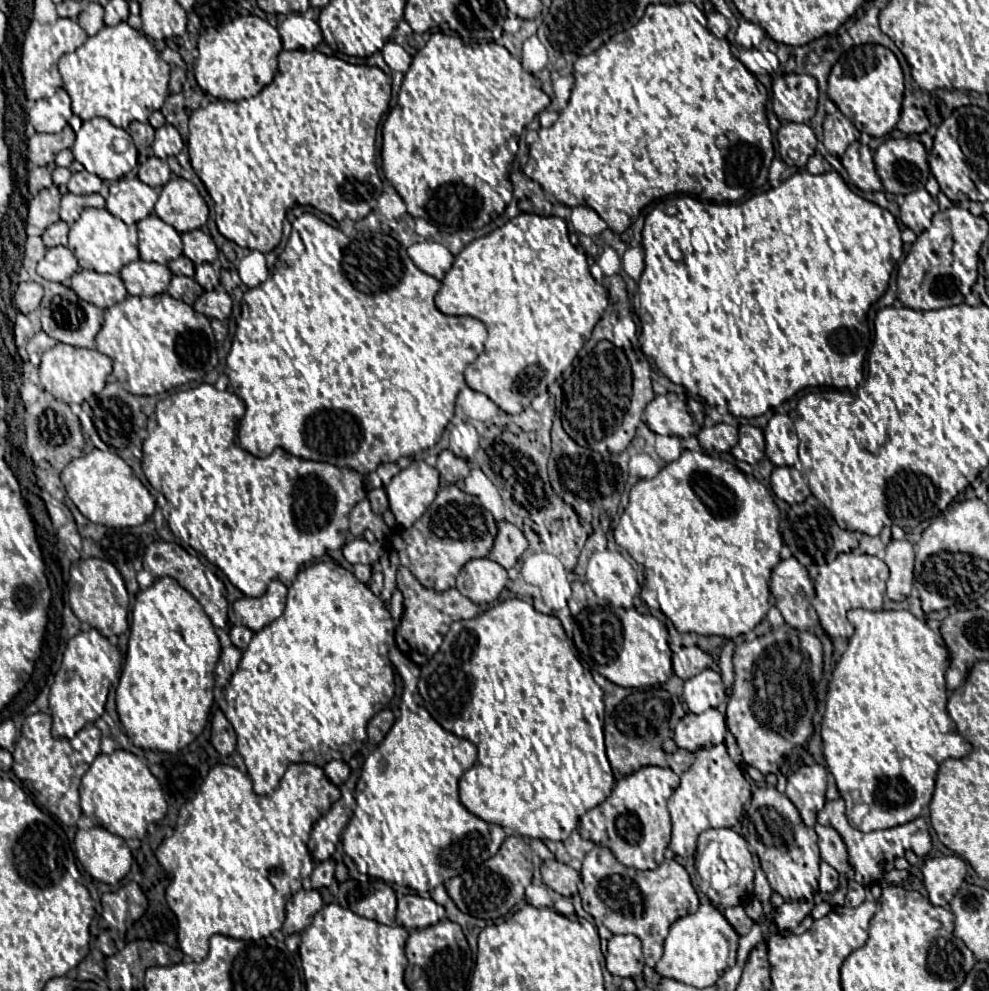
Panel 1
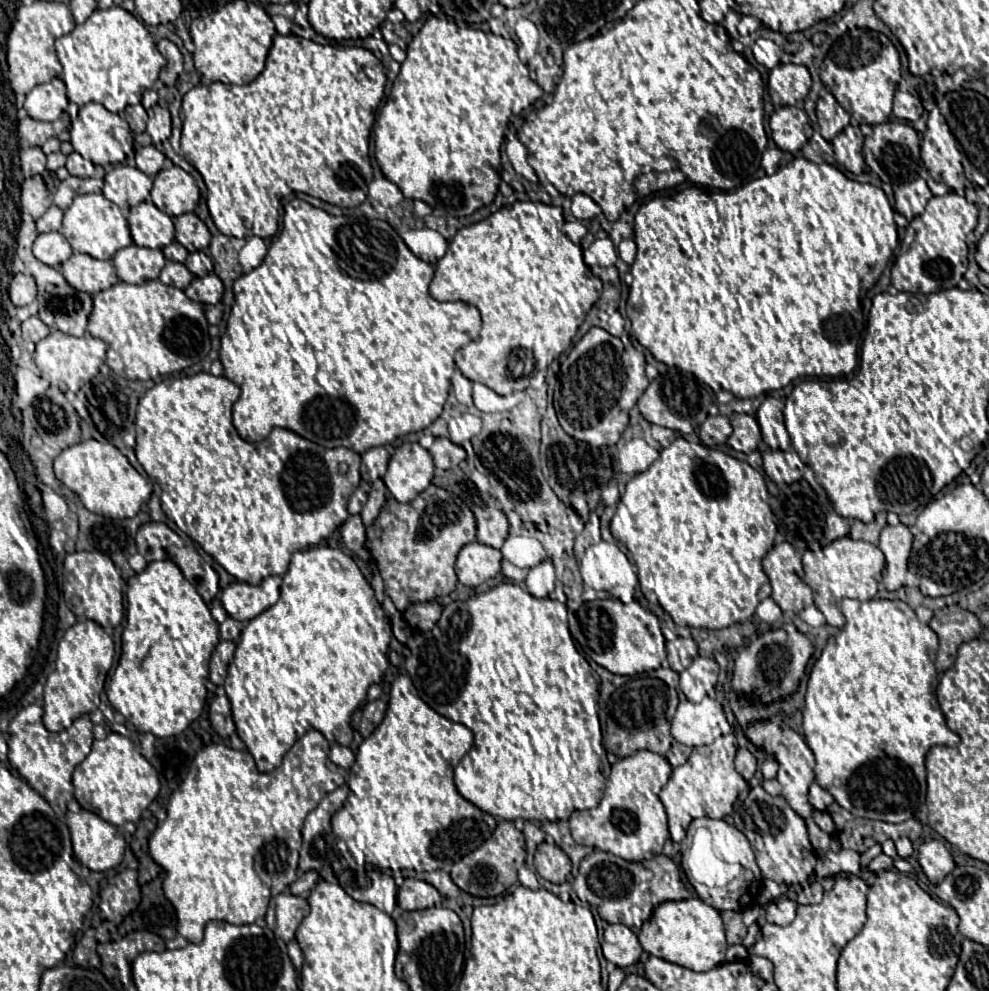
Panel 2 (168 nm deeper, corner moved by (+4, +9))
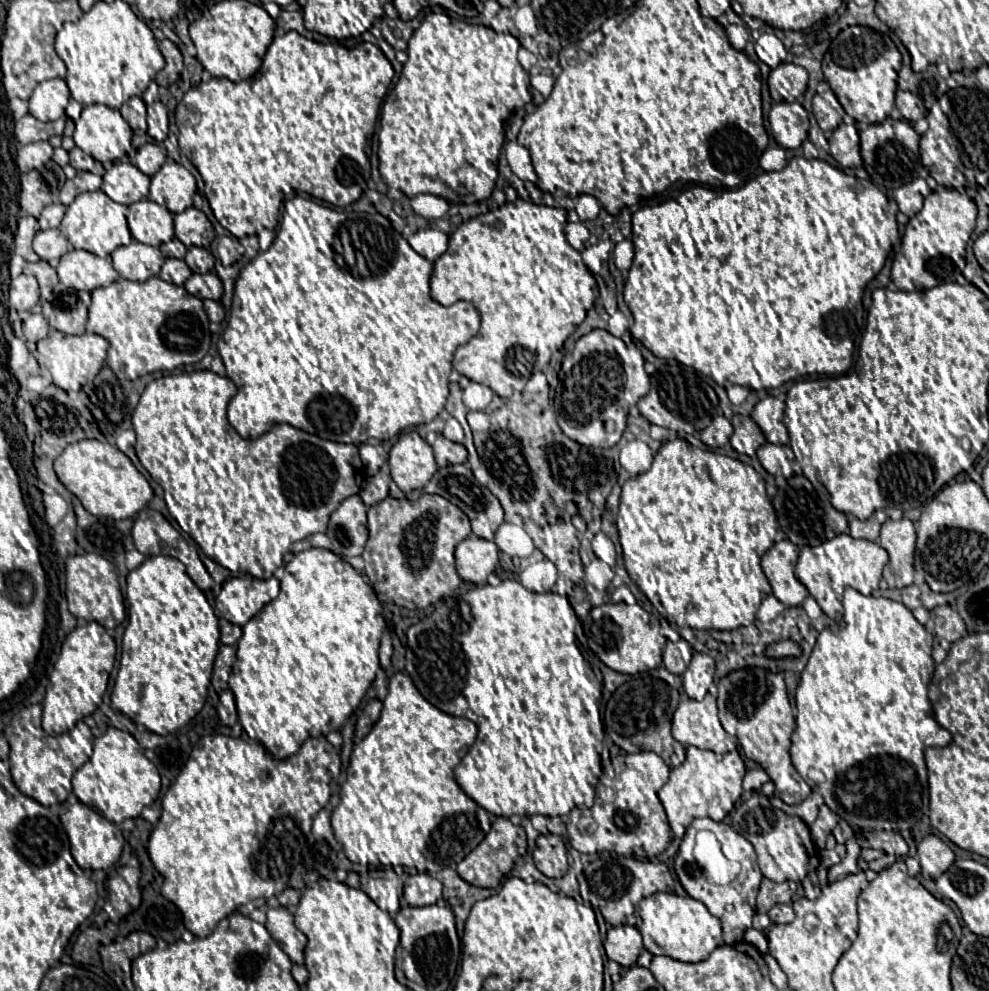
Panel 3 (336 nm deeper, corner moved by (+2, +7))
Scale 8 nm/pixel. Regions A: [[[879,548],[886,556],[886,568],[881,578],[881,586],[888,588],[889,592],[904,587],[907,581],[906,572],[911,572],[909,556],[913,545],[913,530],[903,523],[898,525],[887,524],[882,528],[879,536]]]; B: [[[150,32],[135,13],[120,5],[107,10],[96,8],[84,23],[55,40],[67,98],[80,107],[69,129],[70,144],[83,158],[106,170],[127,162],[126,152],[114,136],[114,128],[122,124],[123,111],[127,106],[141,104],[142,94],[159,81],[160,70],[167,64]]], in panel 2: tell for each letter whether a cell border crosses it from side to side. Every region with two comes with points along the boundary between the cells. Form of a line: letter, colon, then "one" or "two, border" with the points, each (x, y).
A: one
B: two, border (80, 107), (89, 101), (97, 101), (109, 111), (121, 114)

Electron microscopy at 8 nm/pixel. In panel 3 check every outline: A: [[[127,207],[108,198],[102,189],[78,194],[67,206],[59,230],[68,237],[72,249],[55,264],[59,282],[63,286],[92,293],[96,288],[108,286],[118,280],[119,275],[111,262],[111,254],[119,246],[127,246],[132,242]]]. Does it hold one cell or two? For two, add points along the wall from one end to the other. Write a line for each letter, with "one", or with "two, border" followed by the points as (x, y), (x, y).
A: two, border (72, 248), (86, 249), (101, 257), (110, 257)

